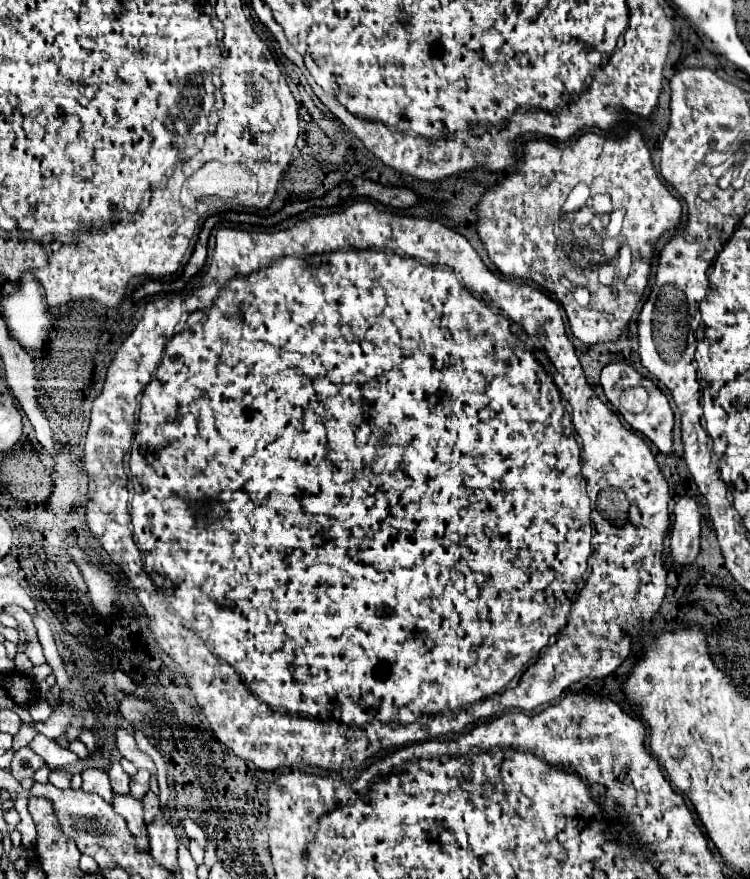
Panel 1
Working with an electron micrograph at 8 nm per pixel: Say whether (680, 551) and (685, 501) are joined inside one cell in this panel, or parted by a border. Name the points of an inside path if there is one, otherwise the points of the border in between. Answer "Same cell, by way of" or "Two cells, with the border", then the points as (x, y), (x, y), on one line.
Same cell, by way of (681, 550)

